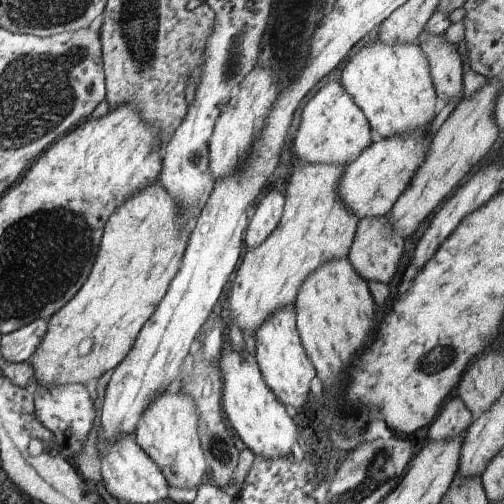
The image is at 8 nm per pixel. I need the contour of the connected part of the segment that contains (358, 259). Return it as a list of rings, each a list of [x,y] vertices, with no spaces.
[[[386,216],[362,217],[358,221],[347,258],[366,282],[378,281],[388,285],[392,282],[394,274],[398,272],[405,238],[393,227],[392,223],[388,222],[389,218]]]

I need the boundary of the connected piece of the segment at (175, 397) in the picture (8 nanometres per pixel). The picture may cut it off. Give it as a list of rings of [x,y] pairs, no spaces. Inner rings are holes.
[[[176,379],[144,411],[135,426],[136,442],[156,462],[169,486],[198,488],[208,480],[208,468],[198,434],[198,411],[195,398],[181,389]]]

